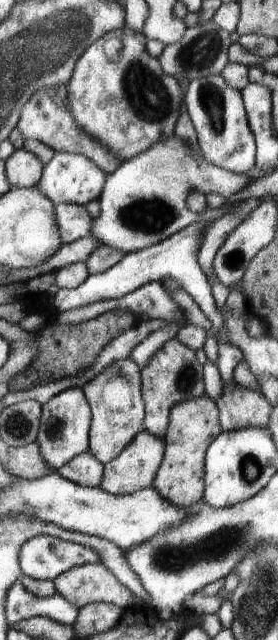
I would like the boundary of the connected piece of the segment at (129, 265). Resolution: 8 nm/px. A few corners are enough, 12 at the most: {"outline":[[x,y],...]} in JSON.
{"outline":[[196,222],[76,289],[55,313],[175,281],[211,322],[224,386],[243,357],[220,339],[223,315],[196,259],[208,223]]}

